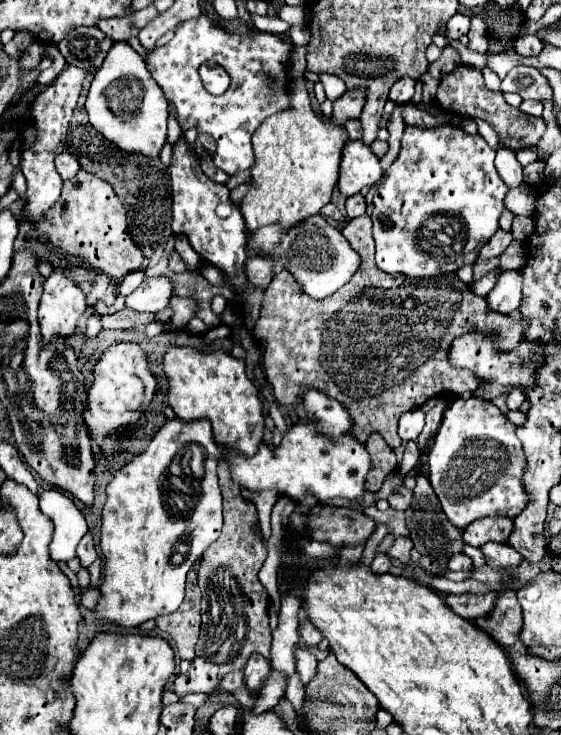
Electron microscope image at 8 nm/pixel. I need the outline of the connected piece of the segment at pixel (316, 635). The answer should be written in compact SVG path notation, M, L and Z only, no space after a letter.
M305 622L305 624L301 626L301 638L305 640L305 644L307 644L309 648L317 648L317 644L323 640L321 632L319 632L311 622Z

